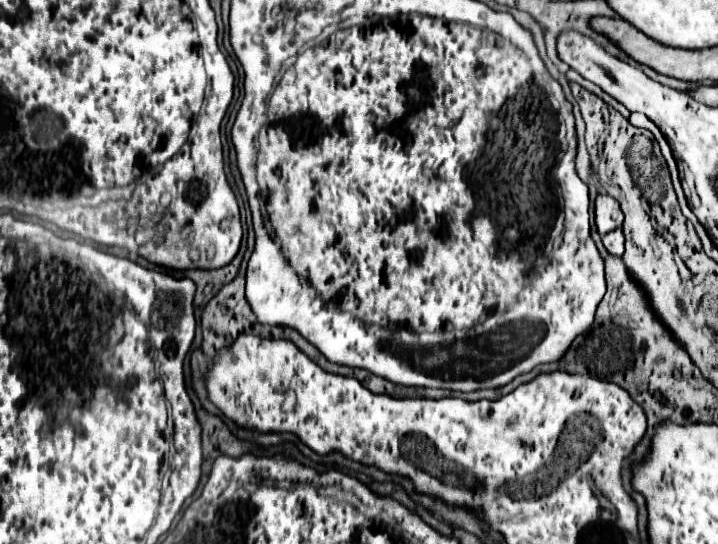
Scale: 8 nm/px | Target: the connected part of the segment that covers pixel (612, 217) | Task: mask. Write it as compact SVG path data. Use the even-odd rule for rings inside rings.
M602 193L598 195L596 199L596 227L598 227L598 233L604 237L606 233L610 233L612 229L618 229L622 227L622 221L624 221L624 215L620 211L620 205L616 199L612 199L610 195Z

